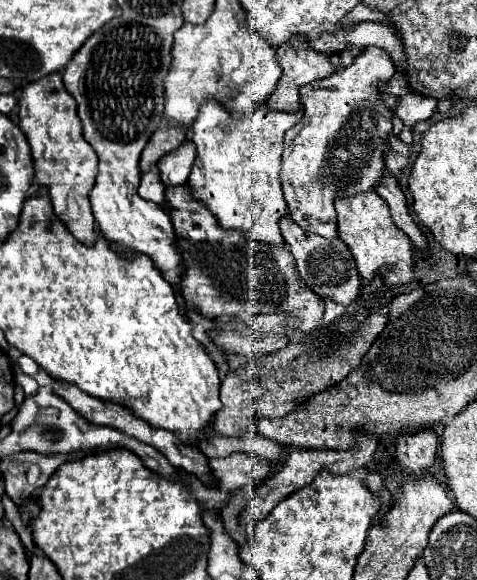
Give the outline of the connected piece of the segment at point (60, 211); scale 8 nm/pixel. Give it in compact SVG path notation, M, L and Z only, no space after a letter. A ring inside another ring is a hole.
M61 74L45 76L23 88L19 98L19 126L31 146L35 182L39 188L49 190L55 218L63 222L79 242L91 246L97 240L95 218L89 202L89 192L95 186L97 176L97 154L89 144L85 144L81 120L77 118L77 104L65 90Z

